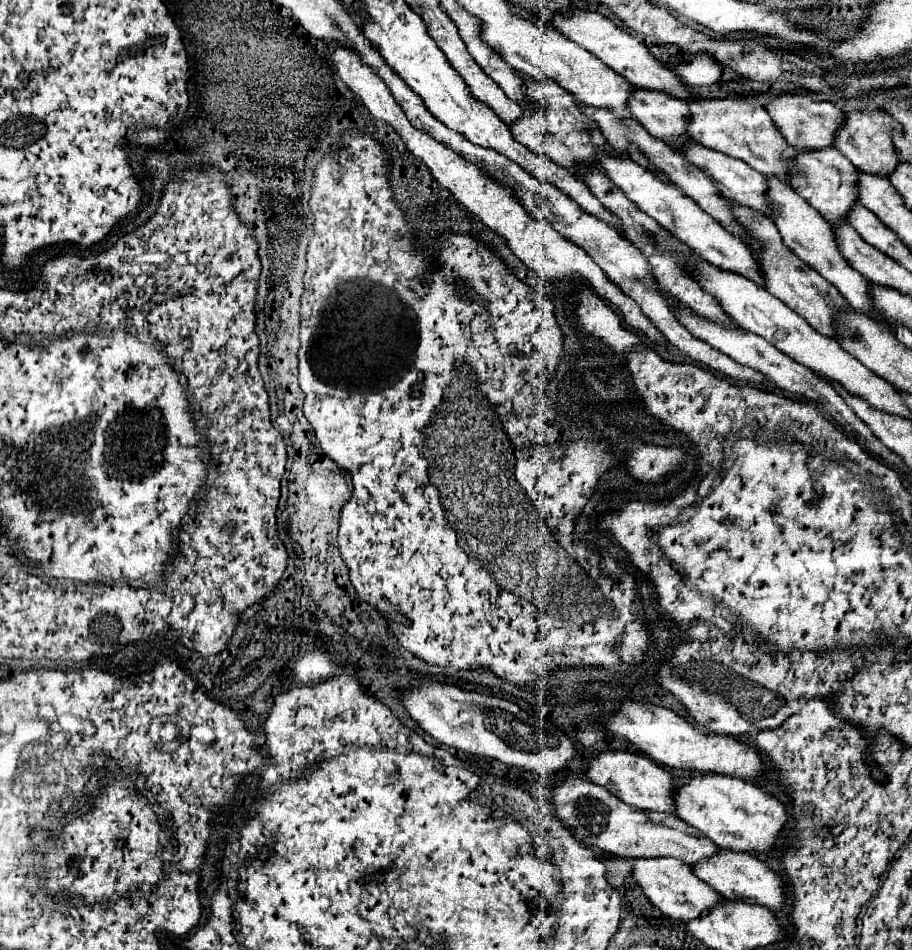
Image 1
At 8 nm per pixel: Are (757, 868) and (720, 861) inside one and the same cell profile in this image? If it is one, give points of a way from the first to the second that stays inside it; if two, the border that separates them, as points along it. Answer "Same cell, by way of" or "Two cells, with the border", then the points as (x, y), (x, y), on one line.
Same cell, by way of (738, 860)

